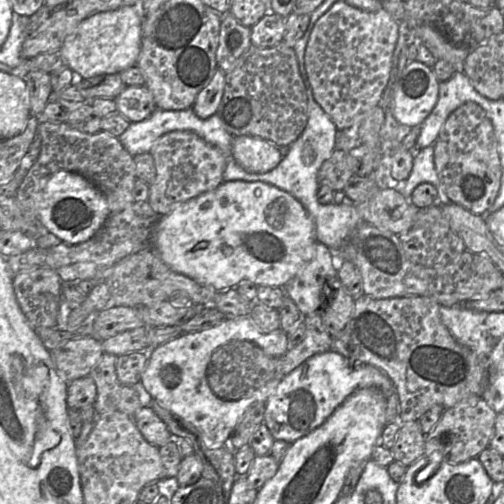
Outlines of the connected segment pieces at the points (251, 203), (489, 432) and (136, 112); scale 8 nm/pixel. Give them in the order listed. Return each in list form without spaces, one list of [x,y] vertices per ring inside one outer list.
[[[228,181],[217,188],[206,191],[183,203],[179,203],[168,214],[159,216],[152,230],[152,249],[174,271],[183,274],[202,286],[214,287],[218,292],[235,289],[241,281],[250,281],[257,286],[284,287],[300,269],[313,258],[313,246],[316,244],[315,224],[305,207],[290,193],[262,181]]]
[[[470,396],[453,407],[445,409],[437,424],[425,435],[424,454],[429,458],[438,452],[443,461],[462,463],[478,455],[489,447],[494,434],[497,413],[481,396]]]
[[[145,85],[126,86],[114,100],[116,113],[130,123],[143,121],[157,109],[153,94]]]

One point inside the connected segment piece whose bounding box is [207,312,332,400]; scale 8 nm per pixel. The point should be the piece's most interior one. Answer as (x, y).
(239, 367)

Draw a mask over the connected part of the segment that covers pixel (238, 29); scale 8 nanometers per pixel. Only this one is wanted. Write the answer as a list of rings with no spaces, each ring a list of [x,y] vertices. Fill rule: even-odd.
[[[230,13],[220,14],[222,21],[216,51],[218,69],[231,72],[239,58],[251,46],[251,28],[240,24]]]

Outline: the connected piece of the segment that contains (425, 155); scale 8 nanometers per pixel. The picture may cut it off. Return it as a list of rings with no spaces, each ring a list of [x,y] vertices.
[[[428,146],[414,153],[413,167],[406,180],[400,181],[399,192],[410,199],[413,190],[421,183],[431,183],[437,190],[437,204],[452,203],[441,186],[434,165],[434,147]]]

